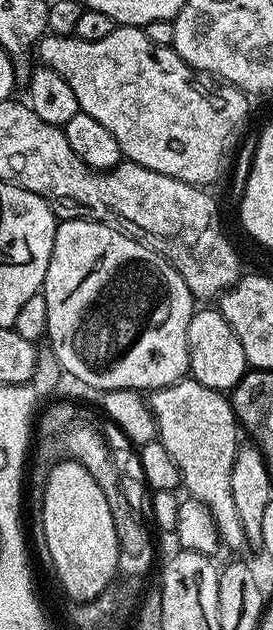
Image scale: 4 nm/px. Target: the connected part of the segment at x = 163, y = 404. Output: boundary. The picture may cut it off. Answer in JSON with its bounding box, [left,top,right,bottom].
[148,378,246,548]

